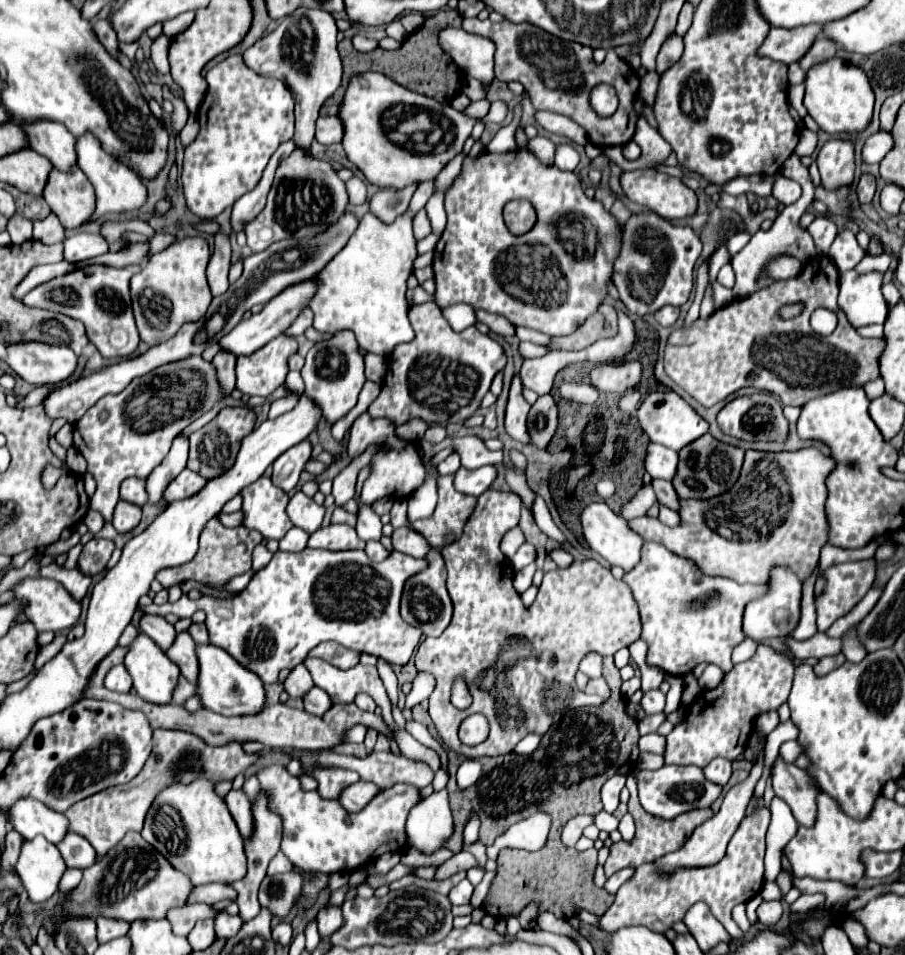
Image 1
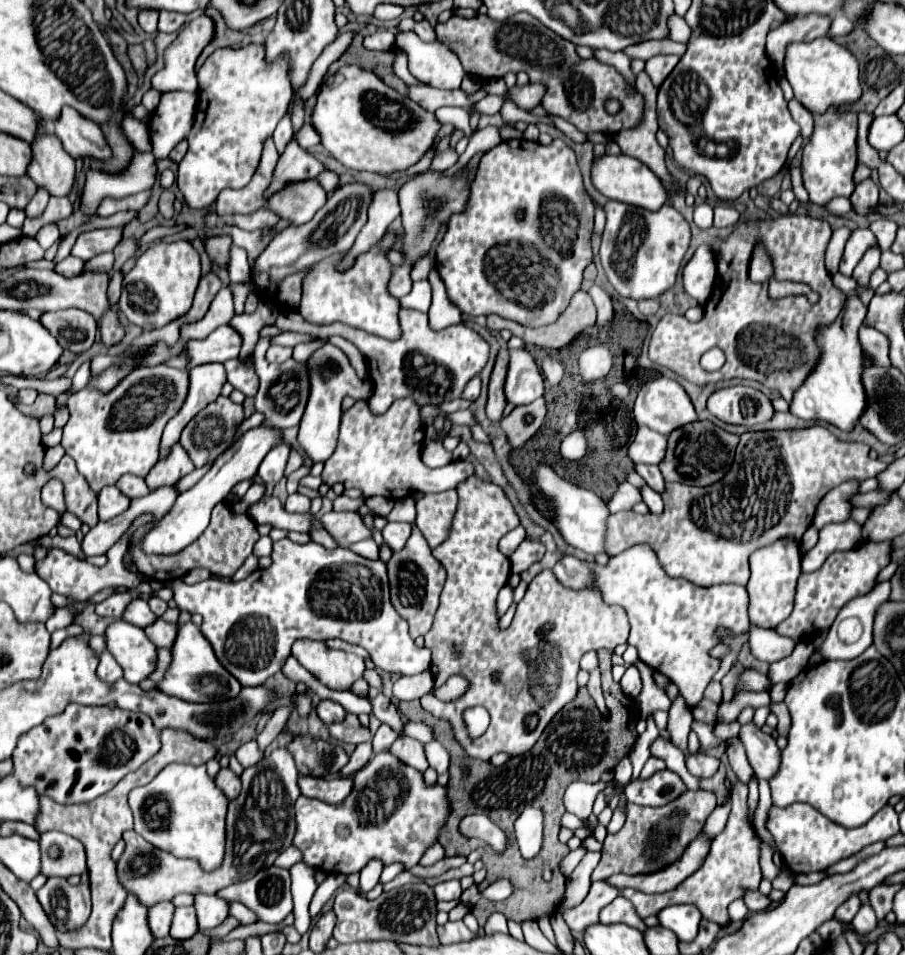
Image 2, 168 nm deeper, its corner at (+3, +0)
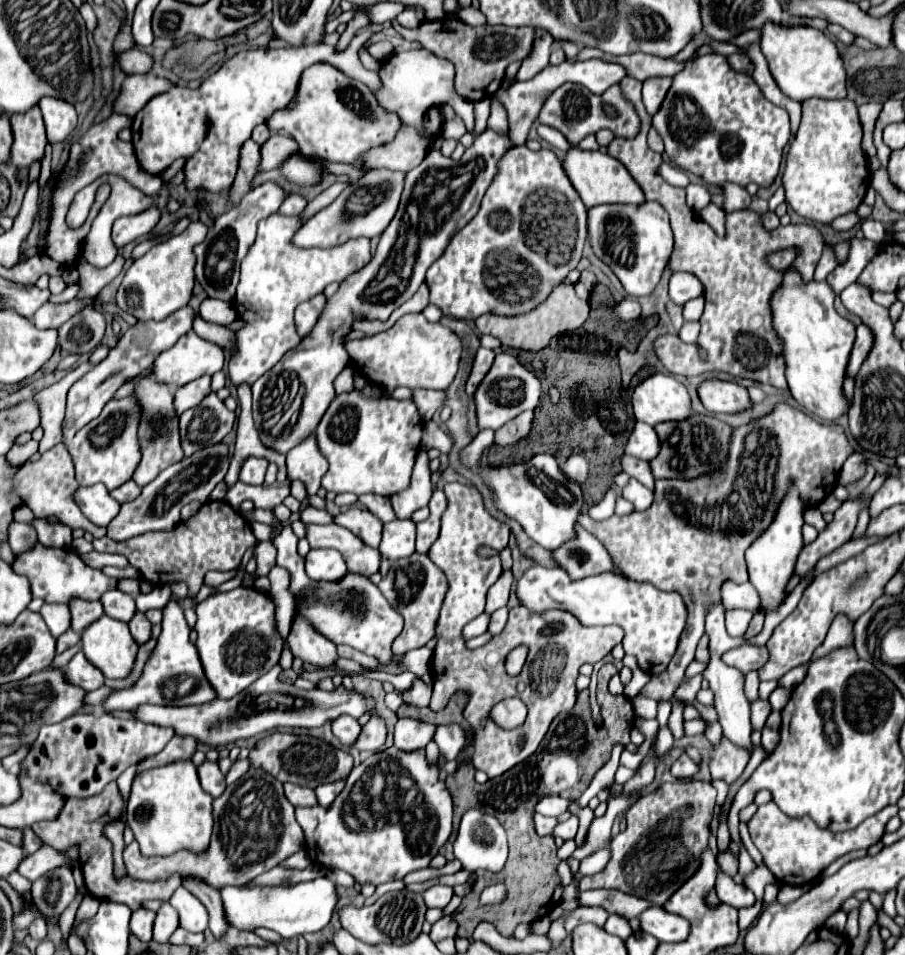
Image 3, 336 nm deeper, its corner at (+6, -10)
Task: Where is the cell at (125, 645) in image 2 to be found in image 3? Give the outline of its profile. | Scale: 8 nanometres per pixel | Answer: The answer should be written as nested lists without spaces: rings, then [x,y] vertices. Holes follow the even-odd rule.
[[[103,615],[81,635],[85,657],[103,671],[107,679],[125,679],[131,675],[139,645],[131,637],[127,623]]]

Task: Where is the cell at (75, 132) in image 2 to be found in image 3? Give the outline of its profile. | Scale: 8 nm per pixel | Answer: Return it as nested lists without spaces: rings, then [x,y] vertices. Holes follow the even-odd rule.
[[[45,97],[39,101],[39,109],[43,113],[43,121],[47,127],[47,139],[49,143],[63,143],[69,139],[77,125],[77,113],[73,105],[67,105],[59,99]]]

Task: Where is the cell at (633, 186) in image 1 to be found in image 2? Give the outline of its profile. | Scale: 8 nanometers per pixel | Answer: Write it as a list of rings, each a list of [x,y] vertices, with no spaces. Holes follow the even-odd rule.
[[[602,155],[602,157],[594,157],[592,161],[592,169],[590,169],[590,177],[592,177],[592,185],[608,199],[614,201],[624,201],[628,205],[634,207],[642,207],[648,211],[658,211],[666,201],[666,189],[660,183],[660,179],[640,161],[628,157],[628,155]]]

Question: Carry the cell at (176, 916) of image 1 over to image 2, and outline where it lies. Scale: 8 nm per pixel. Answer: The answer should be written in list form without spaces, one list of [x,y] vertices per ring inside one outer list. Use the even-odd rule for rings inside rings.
[[[170,901],[156,903],[154,907],[148,909],[148,923],[154,937],[168,937],[172,915],[174,915],[174,905]]]

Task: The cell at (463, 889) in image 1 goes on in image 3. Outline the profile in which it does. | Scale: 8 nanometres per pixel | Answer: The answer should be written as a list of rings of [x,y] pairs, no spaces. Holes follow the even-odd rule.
[[[433,885],[423,893],[425,903],[429,907],[439,907],[439,909],[443,909],[451,901],[451,897],[453,897],[453,889],[445,885]]]

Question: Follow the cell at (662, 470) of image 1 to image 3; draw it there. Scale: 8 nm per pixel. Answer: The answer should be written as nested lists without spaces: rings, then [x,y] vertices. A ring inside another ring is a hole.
[[[637,423],[629,437],[625,453],[637,459],[643,459],[643,461],[653,461],[659,455],[659,447],[661,445],[659,445],[659,437],[655,429],[651,425]]]

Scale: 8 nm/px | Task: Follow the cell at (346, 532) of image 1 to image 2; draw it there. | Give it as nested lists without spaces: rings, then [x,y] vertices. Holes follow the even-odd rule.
[[[330,511],[322,517],[322,523],[324,523],[324,529],[332,533],[342,547],[348,547],[350,543],[356,543],[362,539],[372,539],[372,529],[366,527],[366,523],[362,523],[362,515],[358,511],[356,513]]]

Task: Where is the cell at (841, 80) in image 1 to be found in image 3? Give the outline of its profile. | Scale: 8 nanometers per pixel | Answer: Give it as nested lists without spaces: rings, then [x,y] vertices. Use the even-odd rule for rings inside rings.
[[[763,25],[761,51],[769,63],[771,75],[777,81],[779,89],[803,103],[811,97],[819,99],[845,99],[845,67],[839,57],[835,43],[817,29],[811,27],[779,27],[779,25]]]

